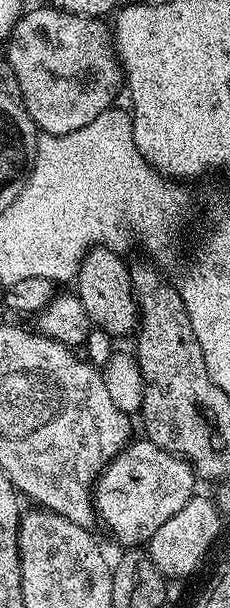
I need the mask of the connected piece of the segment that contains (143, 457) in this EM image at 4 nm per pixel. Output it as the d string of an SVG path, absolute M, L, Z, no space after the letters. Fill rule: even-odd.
M146 439L130 442L107 464L93 486L96 516L125 547L150 542L157 528L195 495L197 478L186 458L173 456Z

